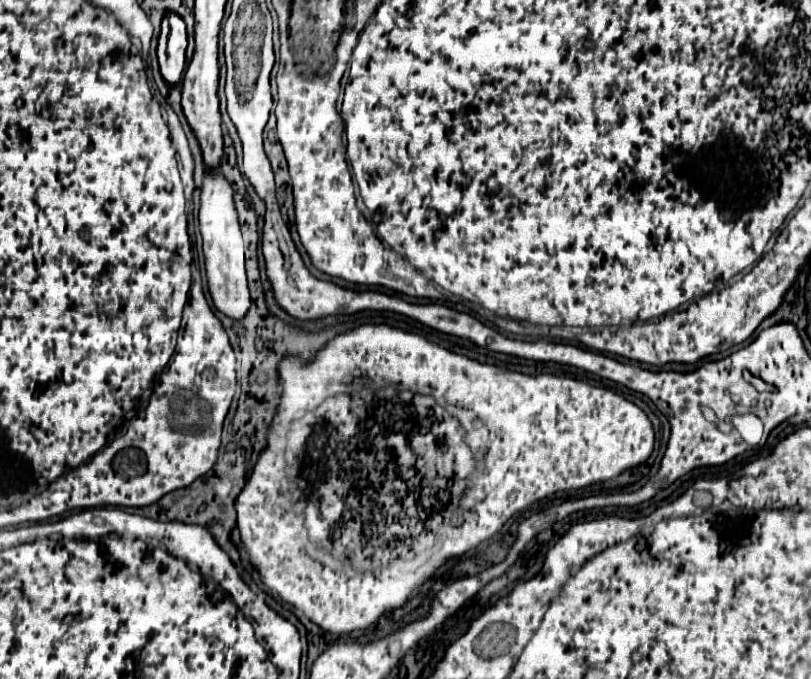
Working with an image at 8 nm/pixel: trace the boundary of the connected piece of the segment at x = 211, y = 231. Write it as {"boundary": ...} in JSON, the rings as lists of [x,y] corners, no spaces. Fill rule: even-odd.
{"boundary":[[[207,171],[203,179],[203,193],[201,193],[201,209],[199,209],[199,223],[203,235],[203,255],[205,255],[205,269],[207,269],[207,287],[213,299],[213,305],[223,315],[241,321],[249,311],[251,297],[249,285],[245,277],[245,245],[237,221],[237,211],[233,203],[233,189],[223,177],[221,171]]]}

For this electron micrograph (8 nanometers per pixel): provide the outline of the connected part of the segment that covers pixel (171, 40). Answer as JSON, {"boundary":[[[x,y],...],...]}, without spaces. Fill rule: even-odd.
{"boundary":[[[167,13],[161,25],[157,57],[161,75],[169,87],[177,87],[181,81],[181,75],[185,71],[185,49],[187,49],[185,23],[175,13]]]}

